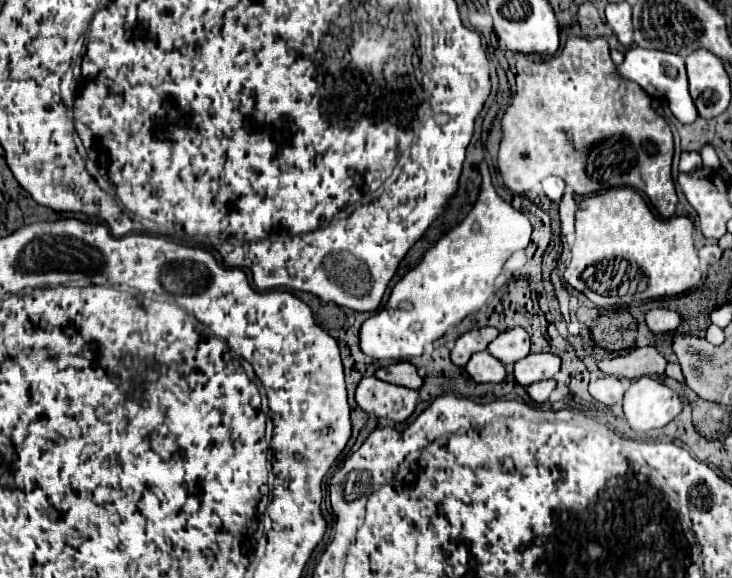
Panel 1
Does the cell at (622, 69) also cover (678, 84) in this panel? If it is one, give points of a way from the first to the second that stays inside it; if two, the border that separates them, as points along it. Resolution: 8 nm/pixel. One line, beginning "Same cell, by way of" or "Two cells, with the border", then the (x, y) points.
Same cell, by way of (652, 74), (677, 85)

